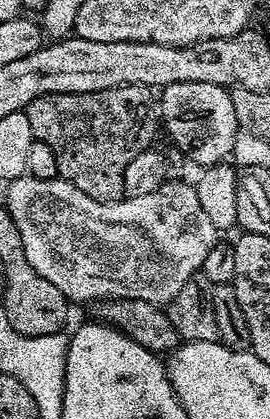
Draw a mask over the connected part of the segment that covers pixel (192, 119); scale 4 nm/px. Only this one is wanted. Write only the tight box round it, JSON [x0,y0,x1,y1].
[159,82,239,166]

